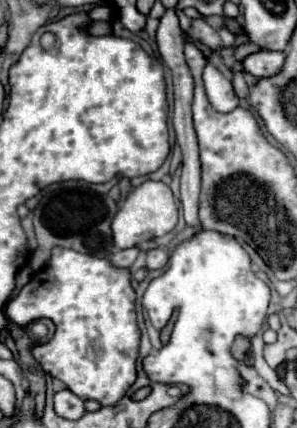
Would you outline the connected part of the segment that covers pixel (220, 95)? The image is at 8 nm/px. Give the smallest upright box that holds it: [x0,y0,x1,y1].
[203,63,239,113]

